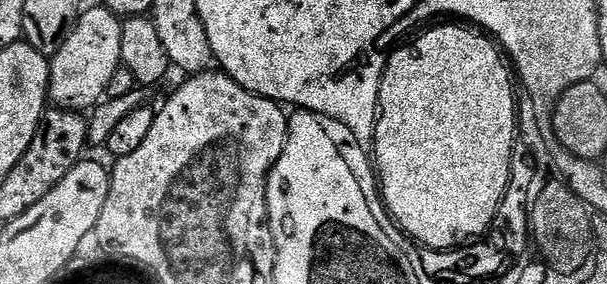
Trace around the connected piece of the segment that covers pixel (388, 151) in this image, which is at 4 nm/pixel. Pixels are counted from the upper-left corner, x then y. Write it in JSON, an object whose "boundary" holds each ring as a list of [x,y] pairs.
{"boundary":[[[445,28],[443,32],[431,32],[431,36],[424,36],[415,44],[415,48],[407,48],[407,52],[399,52],[395,59],[384,63],[382,81],[379,83],[379,115],[376,119],[379,128],[379,162],[383,164],[383,182],[387,184],[387,201],[394,208],[396,219],[406,224],[415,236],[428,244],[447,247],[463,236],[474,232],[481,232],[486,228],[495,205],[498,205],[499,193],[506,184],[507,159],[511,146],[511,94],[507,88],[506,72],[499,64],[498,56],[492,52],[491,45],[484,43],[484,39],[471,36],[459,29]]]}

